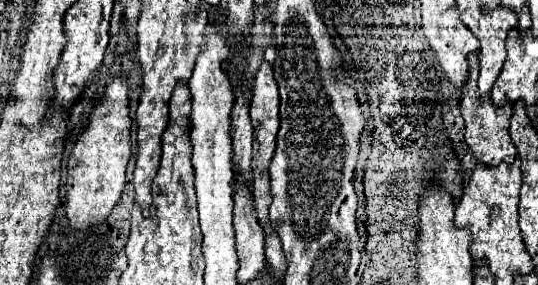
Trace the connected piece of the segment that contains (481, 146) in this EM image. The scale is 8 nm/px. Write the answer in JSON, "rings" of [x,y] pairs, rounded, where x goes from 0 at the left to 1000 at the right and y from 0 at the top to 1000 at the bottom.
{"rings":[[[875,186],[875,200],[868,200],[868,214],[872,214],[872,256],[868,256],[868,284],[857,312],[857,361],[853,361],[857,404],[864,418],[864,495],[875,516],[875,530],[890,572],[901,572],[901,579],[928,579],[931,565],[950,572],[961,551],[961,523],[946,481],[946,411],[954,396],[954,375],[950,375],[950,361],[924,375],[924,368],[916,368],[909,333],[894,333],[887,312],[887,263],[890,263],[887,186]]]}

